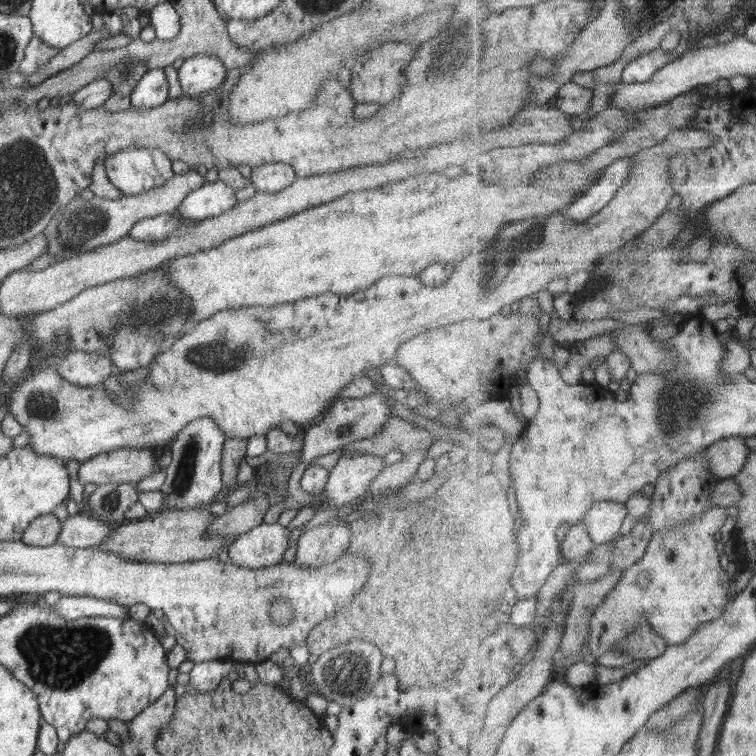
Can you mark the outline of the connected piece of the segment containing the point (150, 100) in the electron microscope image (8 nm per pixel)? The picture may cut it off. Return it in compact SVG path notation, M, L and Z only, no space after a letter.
M149 70L140 78L129 96L132 108L150 109L169 100L168 80L164 70Z

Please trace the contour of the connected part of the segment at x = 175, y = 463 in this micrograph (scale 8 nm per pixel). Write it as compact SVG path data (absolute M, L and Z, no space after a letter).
M209 416L192 420L175 436L172 444L172 462L165 467L166 480L158 491L165 494L165 504L163 510L183 511L184 509L194 509L196 506L213 501L214 496L220 495L225 490L225 484L222 480L221 460L224 441L226 439L223 430L217 427L216 421Z

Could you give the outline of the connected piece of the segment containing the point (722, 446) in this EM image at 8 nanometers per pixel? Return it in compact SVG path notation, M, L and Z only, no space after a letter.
M733 436L713 444L707 449L705 456L709 458L713 474L729 479L744 470L751 452L746 444L746 436Z

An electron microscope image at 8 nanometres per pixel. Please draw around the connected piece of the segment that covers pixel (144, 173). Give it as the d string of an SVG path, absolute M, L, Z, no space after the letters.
M162 149L119 150L104 158L106 175L124 195L136 195L164 185L176 175L172 162Z

